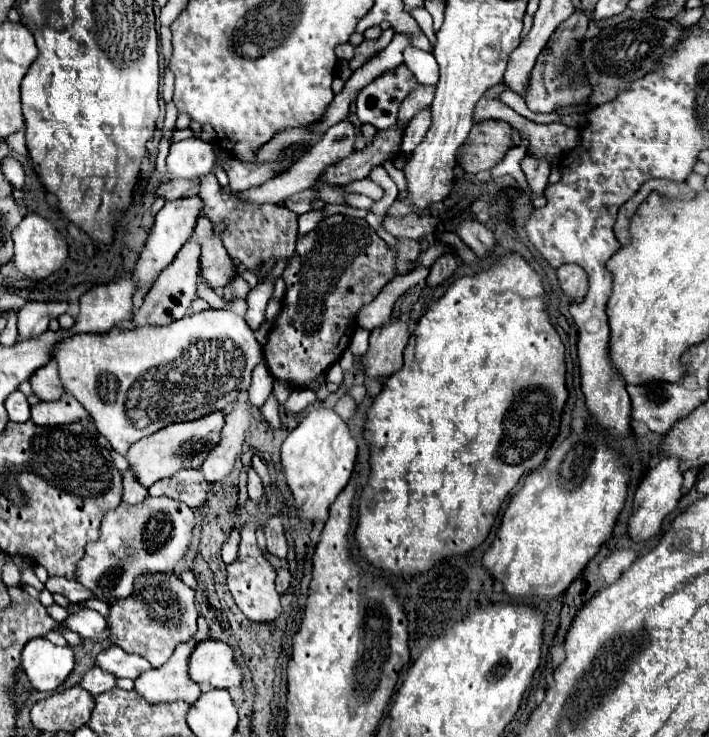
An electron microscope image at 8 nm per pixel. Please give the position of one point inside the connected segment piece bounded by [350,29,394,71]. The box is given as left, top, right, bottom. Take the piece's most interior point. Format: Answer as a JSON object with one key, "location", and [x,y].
{"location":[364,51]}

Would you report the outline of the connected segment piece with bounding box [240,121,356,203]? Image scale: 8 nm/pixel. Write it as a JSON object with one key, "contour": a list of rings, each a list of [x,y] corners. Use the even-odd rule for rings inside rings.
{"contour":[[[350,121],[336,123],[334,127],[330,127],[322,135],[322,139],[316,145],[312,145],[312,149],[308,149],[308,153],[304,153],[304,157],[300,157],[300,161],[296,161],[296,165],[292,165],[292,169],[288,169],[286,173],[270,179],[266,185],[252,187],[252,189],[244,191],[240,197],[246,199],[246,201],[252,201],[252,203],[280,203],[280,201],[288,199],[290,195],[294,195],[298,191],[310,189],[326,167],[334,165],[336,161],[348,157],[354,151],[354,139],[356,139],[356,131],[354,131],[354,125]]]}

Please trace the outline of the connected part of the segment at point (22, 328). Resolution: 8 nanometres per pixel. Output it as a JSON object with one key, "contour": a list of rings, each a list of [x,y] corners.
{"contour":[[[26,303],[18,309],[18,341],[34,339],[48,331],[48,321],[66,313],[68,303]]]}

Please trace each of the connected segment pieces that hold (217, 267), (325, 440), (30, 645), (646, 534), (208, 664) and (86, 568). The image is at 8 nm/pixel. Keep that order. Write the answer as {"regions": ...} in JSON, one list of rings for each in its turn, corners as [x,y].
{"regions":[[[[200,212],[194,232],[202,243],[202,257],[200,257],[202,277],[212,285],[212,289],[222,289],[238,275],[238,271],[228,253],[224,251],[222,241],[211,229],[210,220]]],[[[314,409],[310,411],[300,425],[284,439],[282,443],[282,473],[286,477],[286,483],[294,495],[294,507],[300,511],[298,517],[306,523],[316,523],[316,521],[326,521],[328,519],[328,509],[338,497],[338,493],[348,485],[354,465],[356,465],[356,441],[350,435],[346,423],[336,415],[334,409]]],[[[44,637],[28,641],[22,651],[22,671],[36,691],[56,691],[70,675],[72,667],[74,667],[74,651],[68,645],[58,647]]],[[[668,457],[668,459],[662,459],[646,477],[644,481],[638,485],[636,493],[634,493],[634,505],[632,505],[632,515],[628,519],[628,537],[636,543],[640,541],[648,541],[652,539],[660,527],[662,527],[662,521],[668,513],[672,513],[678,505],[678,499],[682,495],[682,473],[680,471],[680,461],[674,459],[674,457]]],[[[200,641],[190,659],[188,675],[198,685],[210,685],[212,689],[230,689],[242,683],[242,673],[234,661],[234,651],[222,641]]],[[[146,497],[138,505],[120,503],[118,509],[108,511],[102,519],[98,541],[86,545],[84,557],[76,565],[76,581],[100,601],[128,597],[132,593],[132,581],[138,575],[172,573],[182,563],[192,541],[194,525],[194,511],[170,497]]]]}

